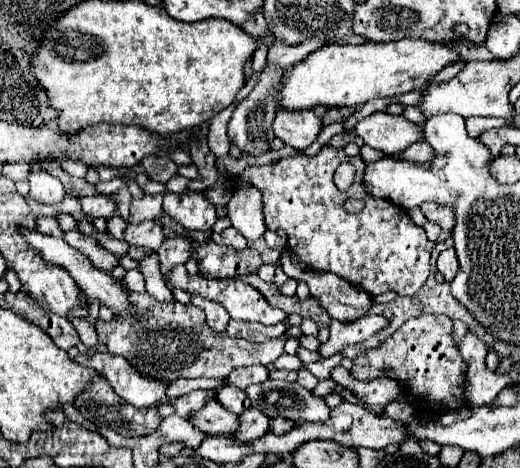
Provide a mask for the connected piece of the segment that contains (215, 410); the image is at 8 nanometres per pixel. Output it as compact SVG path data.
M207 401L207 405L191 415L189 423L207 435L233 435L239 427L237 415L227 413L217 401Z

